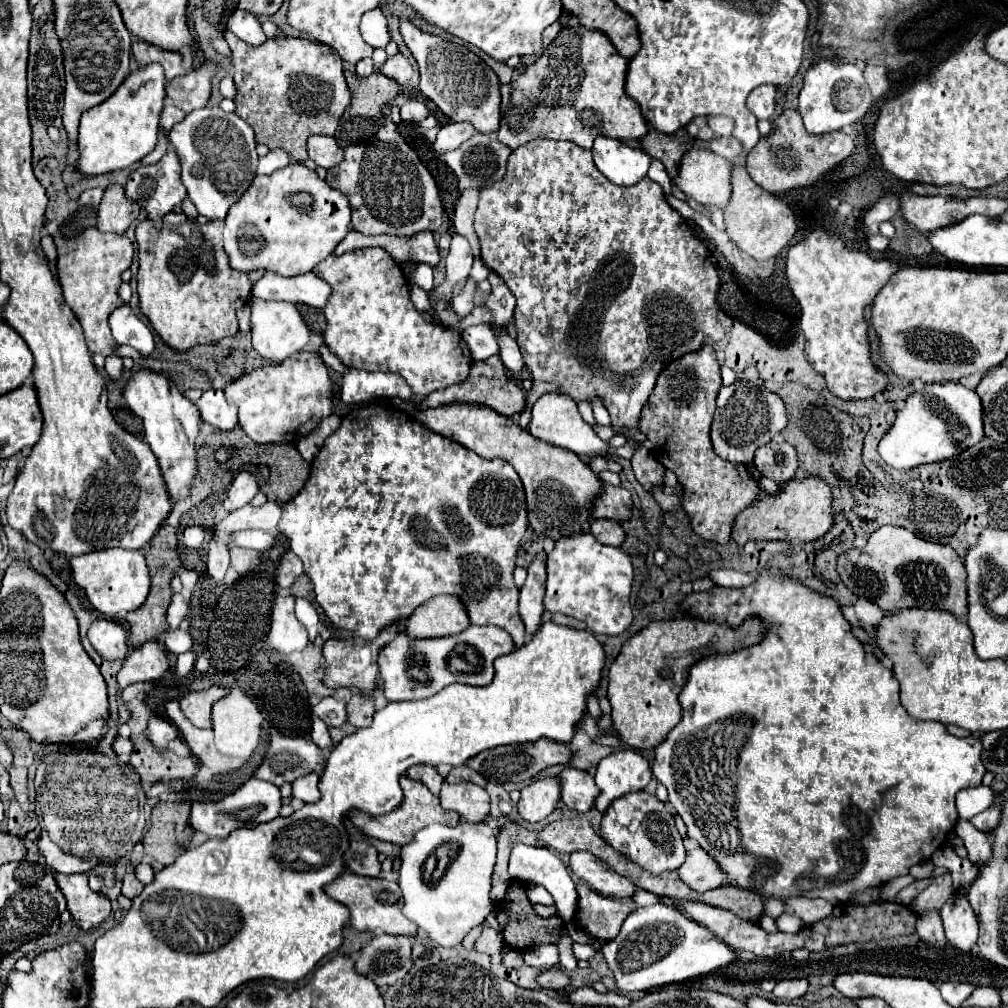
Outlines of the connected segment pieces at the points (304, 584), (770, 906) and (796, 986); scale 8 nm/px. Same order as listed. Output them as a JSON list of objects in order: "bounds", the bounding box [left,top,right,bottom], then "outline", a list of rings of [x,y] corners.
[{"bounds":[290,574,314,602],"outline":[[[302,574],[302,576],[290,586],[290,592],[292,592],[292,596],[300,596],[300,598],[306,598],[306,600],[314,602],[314,590],[312,590],[310,578],[308,578],[306,574]]]},{"bounds":[762,898,784,918],"outline":[[[766,898],[766,900],[762,900],[764,902],[764,912],[768,914],[768,916],[772,916],[772,918],[778,918],[780,914],[784,914],[784,902],[782,900],[776,900],[776,898]]]},{"bounds":[772,978,808,1000],"outline":[[[800,978],[800,980],[780,980],[776,984],[776,988],[772,990],[772,994],[780,1000],[796,1000],[802,998],[808,990],[808,980]]]}]

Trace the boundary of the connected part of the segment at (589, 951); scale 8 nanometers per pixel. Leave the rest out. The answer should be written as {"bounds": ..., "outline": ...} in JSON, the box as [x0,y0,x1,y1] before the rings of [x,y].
{"bounds":[574,942,598,960],"outline":[[[574,942],[574,956],[578,960],[590,960],[598,950],[592,944],[576,944]]]}

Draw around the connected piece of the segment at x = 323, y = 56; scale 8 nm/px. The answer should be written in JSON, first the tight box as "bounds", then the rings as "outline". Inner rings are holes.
{"bounds":[224,30,350,162],"outline":[[[228,30],[224,38],[232,50],[234,82],[238,88],[234,112],[252,126],[256,142],[266,144],[270,150],[284,148],[296,162],[308,160],[306,140],[314,134],[334,136],[344,108],[350,104],[340,56],[326,44],[290,36],[266,40],[260,48],[244,44]],[[296,80],[300,88],[292,90]]]}

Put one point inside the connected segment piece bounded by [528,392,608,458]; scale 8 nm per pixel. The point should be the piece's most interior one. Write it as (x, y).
(555, 419)

